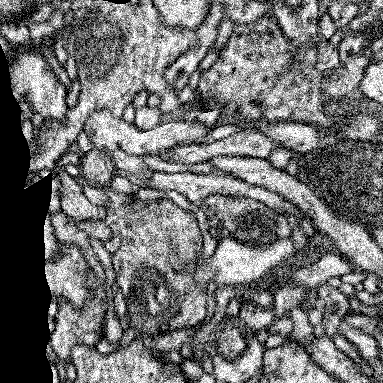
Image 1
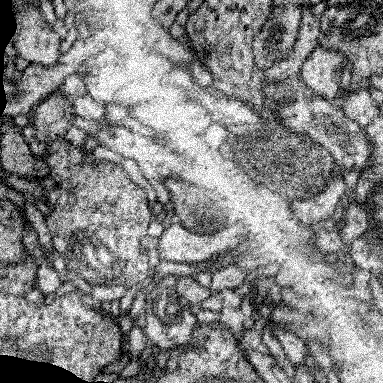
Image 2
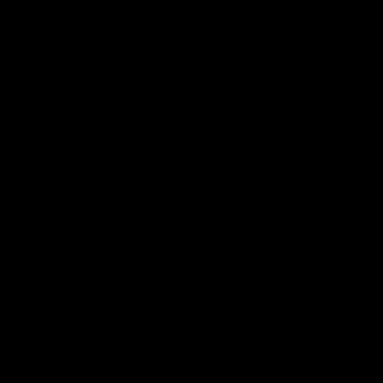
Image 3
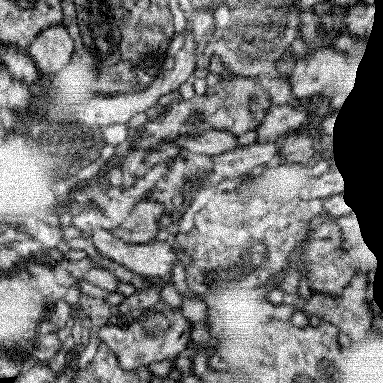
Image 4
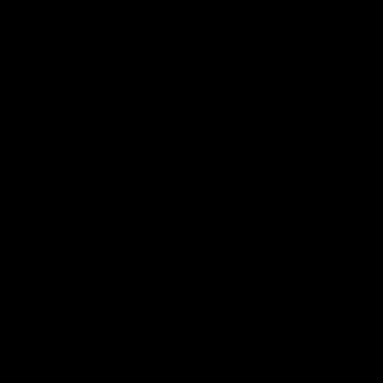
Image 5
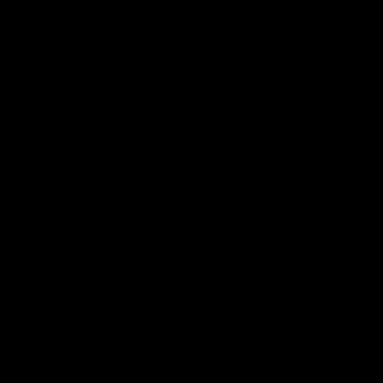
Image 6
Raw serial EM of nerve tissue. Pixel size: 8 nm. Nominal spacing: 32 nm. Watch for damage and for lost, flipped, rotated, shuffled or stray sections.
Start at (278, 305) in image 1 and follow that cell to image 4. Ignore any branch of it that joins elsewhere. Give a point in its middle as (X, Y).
(101, 278)

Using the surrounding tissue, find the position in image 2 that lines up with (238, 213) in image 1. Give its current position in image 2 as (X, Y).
(191, 204)

